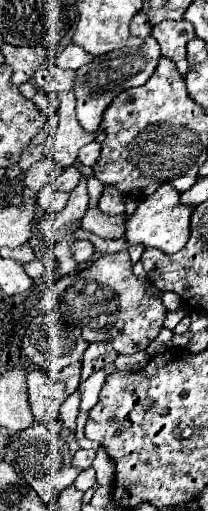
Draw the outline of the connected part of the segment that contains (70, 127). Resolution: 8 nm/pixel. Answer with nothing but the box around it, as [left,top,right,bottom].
[48,91,96,167]

